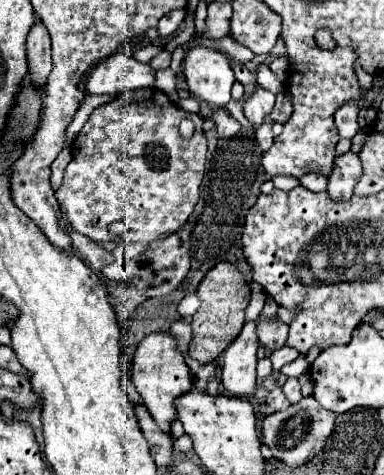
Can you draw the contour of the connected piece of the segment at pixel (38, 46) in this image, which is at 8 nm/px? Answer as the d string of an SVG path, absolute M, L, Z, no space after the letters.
M35 20L27 36L27 62L33 84L43 86L51 72L51 42L49 32L43 28L43 20Z

